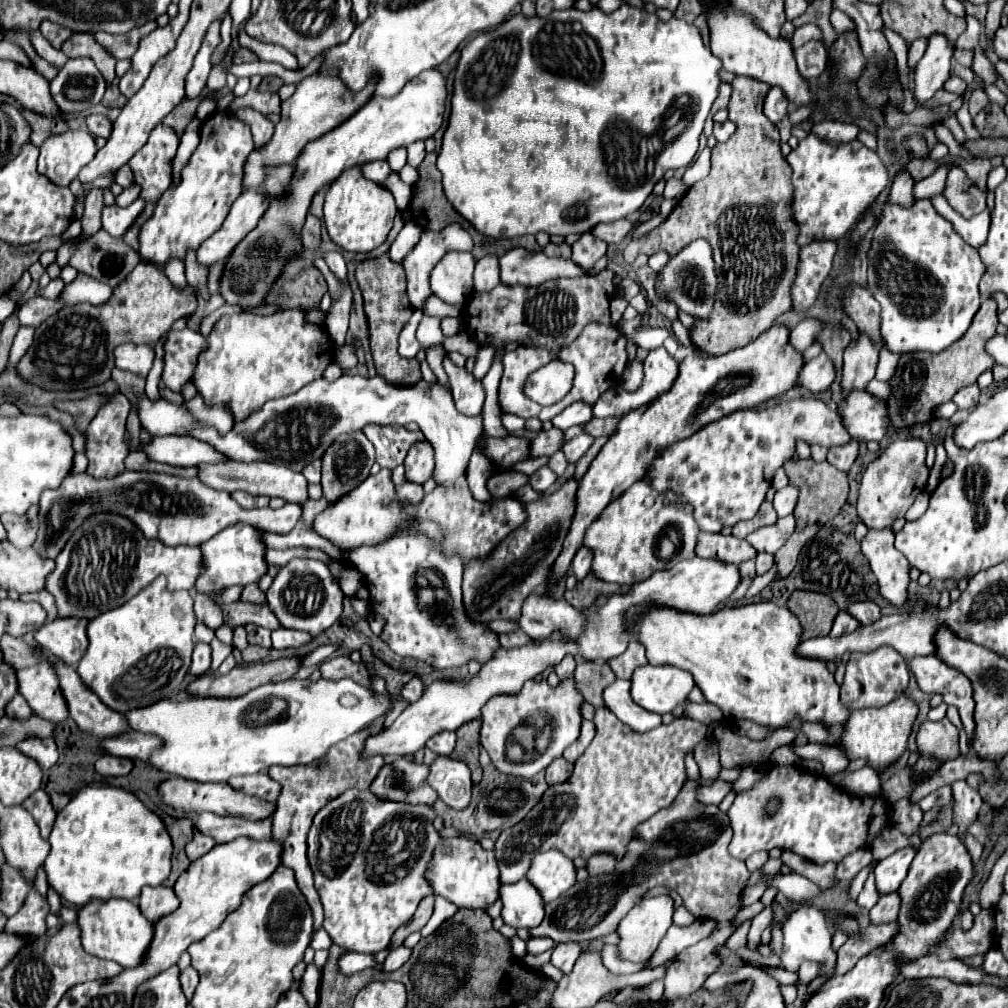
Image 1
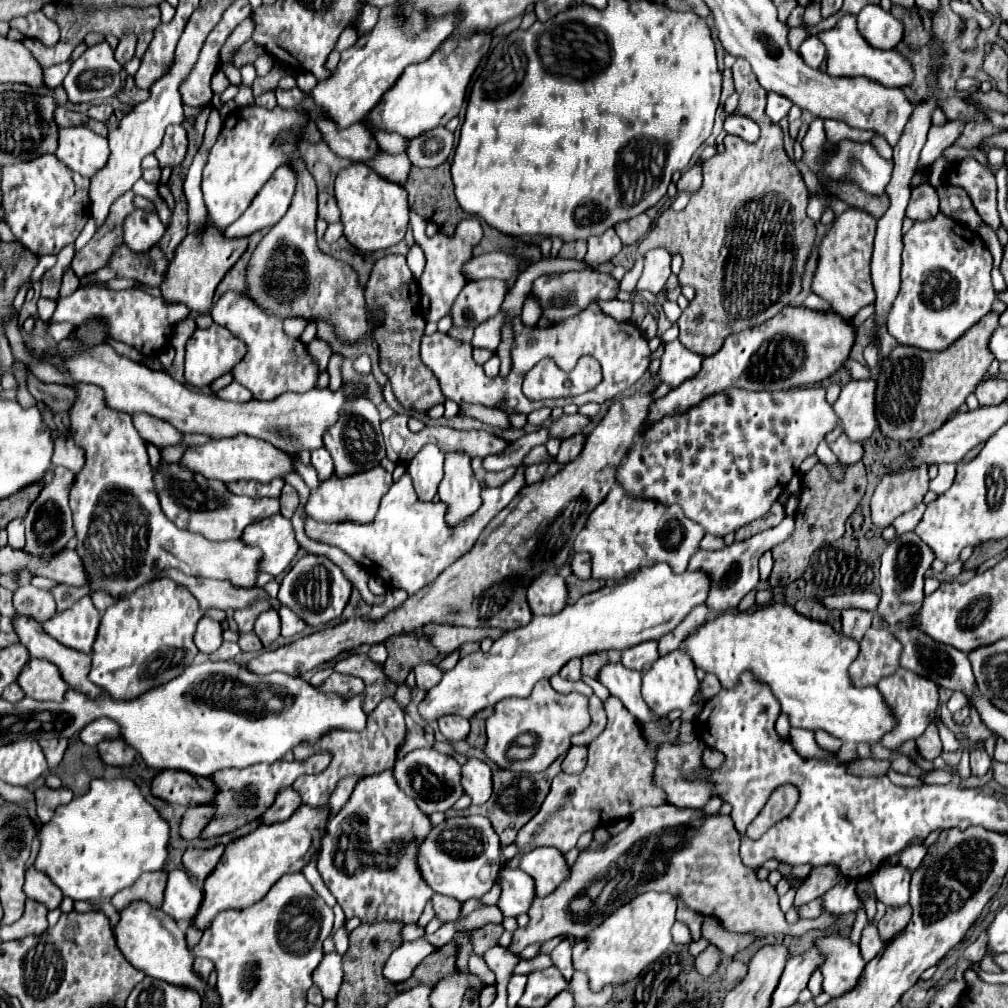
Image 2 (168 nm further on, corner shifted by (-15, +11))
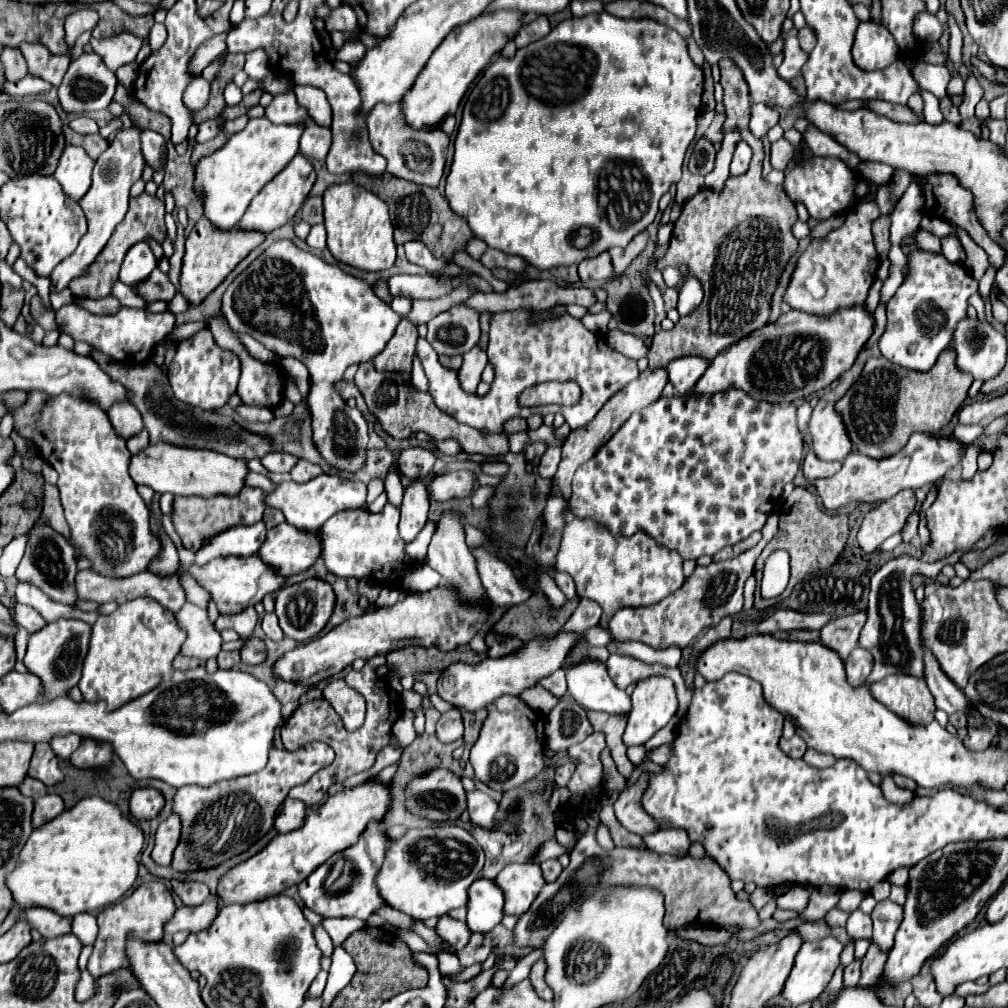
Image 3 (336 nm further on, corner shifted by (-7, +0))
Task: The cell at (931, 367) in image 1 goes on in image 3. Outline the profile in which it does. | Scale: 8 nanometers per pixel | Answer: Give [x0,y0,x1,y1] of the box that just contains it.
[836,347,974,459]

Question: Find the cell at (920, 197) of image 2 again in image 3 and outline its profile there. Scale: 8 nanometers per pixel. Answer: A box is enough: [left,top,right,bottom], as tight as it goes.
[914,229,940,253]

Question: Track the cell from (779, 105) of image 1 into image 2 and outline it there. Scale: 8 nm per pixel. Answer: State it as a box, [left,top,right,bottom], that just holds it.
[766,94,792,124]

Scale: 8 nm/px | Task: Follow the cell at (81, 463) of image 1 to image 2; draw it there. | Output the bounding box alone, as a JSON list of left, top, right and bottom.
[52,438,84,472]

